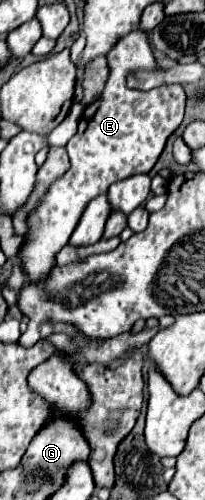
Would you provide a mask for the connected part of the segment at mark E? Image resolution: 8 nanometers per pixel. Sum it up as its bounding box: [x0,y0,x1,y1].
[19,31,185,281]

